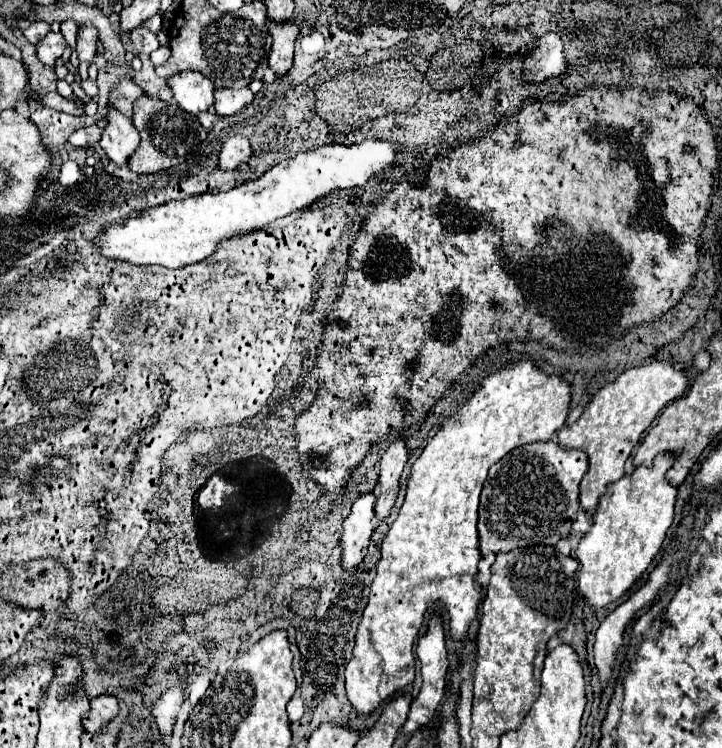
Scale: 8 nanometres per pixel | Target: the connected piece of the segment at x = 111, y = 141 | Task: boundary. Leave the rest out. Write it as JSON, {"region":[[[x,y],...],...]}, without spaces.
{"region":[[[114,106],[108,108],[108,126],[102,132],[100,146],[106,152],[106,156],[118,164],[128,166],[128,158],[138,150],[140,134],[134,130],[134,124],[122,116]]]}

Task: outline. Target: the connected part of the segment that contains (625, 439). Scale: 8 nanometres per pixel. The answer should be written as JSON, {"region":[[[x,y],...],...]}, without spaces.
{"region":[[[654,360],[646,366],[630,368],[622,372],[614,382],[600,388],[580,420],[572,426],[558,430],[558,444],[564,450],[582,450],[590,458],[590,468],[580,484],[580,506],[592,512],[598,506],[598,498],[606,492],[610,482],[624,476],[624,462],[632,448],[640,440],[642,432],[652,424],[664,406],[680,398],[688,388],[688,376],[684,370],[676,370],[668,360]]]}

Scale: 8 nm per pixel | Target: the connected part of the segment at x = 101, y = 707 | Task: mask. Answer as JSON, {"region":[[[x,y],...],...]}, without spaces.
{"region":[[[98,696],[94,700],[90,700],[90,712],[86,714],[84,726],[88,732],[102,732],[102,728],[108,724],[108,720],[116,718],[120,712],[118,700],[114,696]]]}

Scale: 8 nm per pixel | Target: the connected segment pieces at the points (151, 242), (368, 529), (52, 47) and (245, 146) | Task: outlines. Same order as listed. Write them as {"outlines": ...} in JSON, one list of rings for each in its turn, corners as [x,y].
{"outlines":[[[[374,138],[350,146],[330,142],[282,160],[258,180],[244,182],[218,194],[174,200],[144,212],[136,212],[124,224],[106,228],[106,232],[98,238],[98,246],[106,258],[128,260],[132,264],[184,268],[214,254],[222,242],[258,232],[278,218],[306,210],[312,202],[328,196],[334,190],[364,186],[372,176],[386,172],[400,150],[402,148],[394,146],[392,142]]],[[[374,492],[358,498],[352,506],[350,516],[344,520],[344,530],[340,538],[344,570],[354,570],[364,560],[368,540],[374,532],[372,518],[374,518]]],[[[48,32],[44,36],[44,40],[36,46],[36,54],[42,64],[54,66],[54,60],[58,60],[62,56],[66,46],[68,46],[68,42],[64,40],[62,32]]],[[[232,136],[222,144],[222,152],[220,152],[220,170],[232,172],[236,170],[240,164],[248,162],[248,158],[252,156],[252,146],[244,136]]]]}

